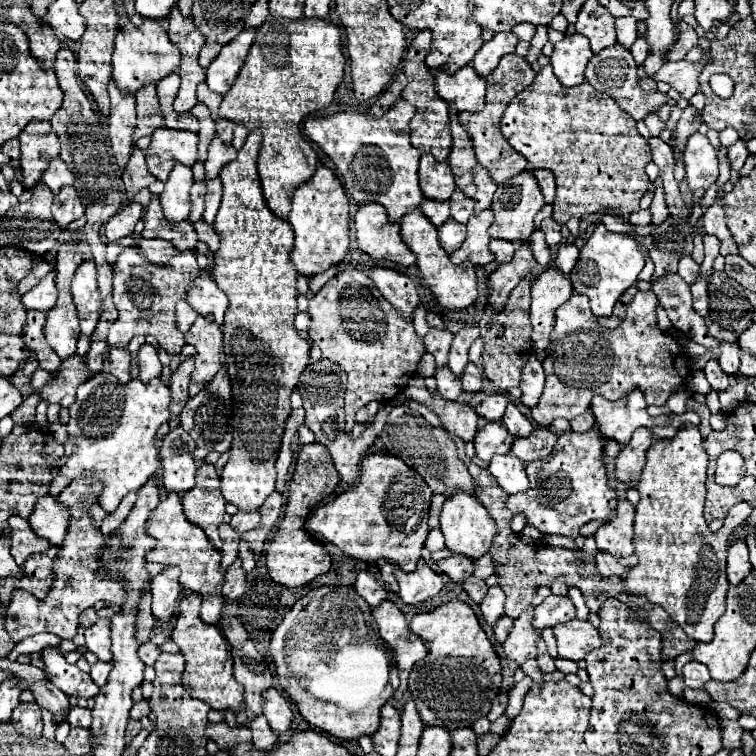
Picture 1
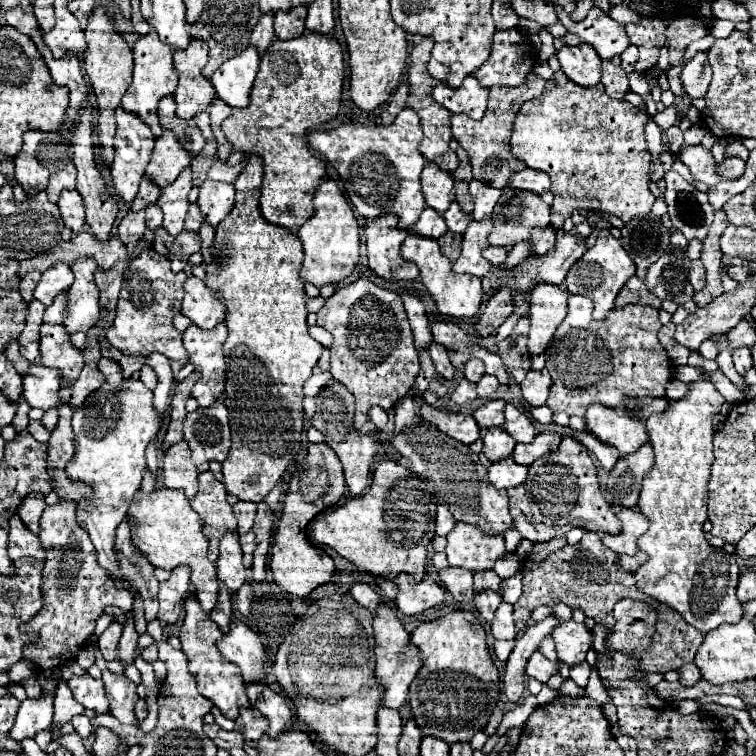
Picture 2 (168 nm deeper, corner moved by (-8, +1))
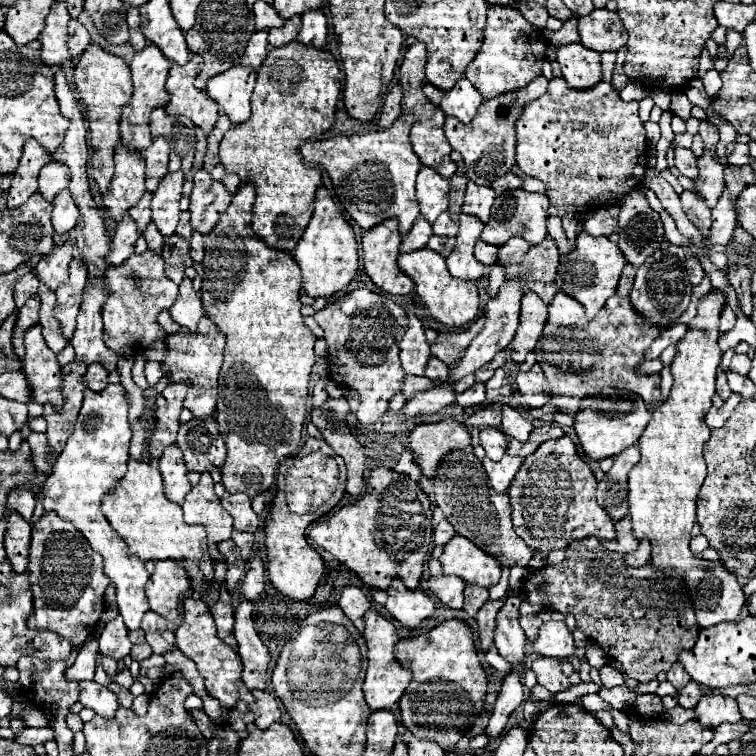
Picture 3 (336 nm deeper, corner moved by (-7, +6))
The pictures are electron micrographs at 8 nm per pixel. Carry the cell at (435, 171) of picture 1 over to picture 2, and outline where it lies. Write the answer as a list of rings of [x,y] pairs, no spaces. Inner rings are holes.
[[[426,163],[420,175],[420,183],[428,207],[444,213],[448,205],[454,201],[454,179],[448,171],[442,171],[436,163]]]

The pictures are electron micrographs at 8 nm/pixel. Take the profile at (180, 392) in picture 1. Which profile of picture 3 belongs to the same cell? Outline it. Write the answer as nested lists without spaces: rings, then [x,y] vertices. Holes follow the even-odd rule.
[[[183,382],[171,384],[157,396],[157,402],[155,402],[157,408],[153,412],[153,420],[157,424],[153,428],[151,438],[147,440],[147,452],[151,460],[159,460],[163,448],[175,444],[177,430],[179,430],[179,412],[183,408],[187,388],[189,384],[183,384]]]

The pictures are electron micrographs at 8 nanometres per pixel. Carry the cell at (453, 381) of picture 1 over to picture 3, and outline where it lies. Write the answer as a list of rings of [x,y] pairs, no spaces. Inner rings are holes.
[[[473,384],[469,390],[457,394],[457,404],[459,406],[483,406],[487,404],[487,398],[485,398],[485,386],[483,384]]]

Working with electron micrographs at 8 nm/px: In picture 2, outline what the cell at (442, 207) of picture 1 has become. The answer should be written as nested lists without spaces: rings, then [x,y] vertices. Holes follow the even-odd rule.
[[[426,207],[424,213],[420,215],[420,219],[416,221],[416,225],[412,227],[414,233],[420,233],[420,235],[426,235],[426,237],[440,237],[448,231],[448,225],[444,221],[444,215],[438,213],[436,209],[430,209]]]

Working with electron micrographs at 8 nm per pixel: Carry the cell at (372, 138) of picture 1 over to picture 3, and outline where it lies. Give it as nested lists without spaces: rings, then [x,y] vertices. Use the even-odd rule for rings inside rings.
[[[401,114],[387,130],[359,136],[333,136],[329,140],[309,140],[303,144],[303,160],[321,166],[329,174],[337,200],[363,232],[387,218],[399,218],[399,232],[407,234],[419,216],[415,178],[421,164],[409,142],[413,124],[415,116]]]

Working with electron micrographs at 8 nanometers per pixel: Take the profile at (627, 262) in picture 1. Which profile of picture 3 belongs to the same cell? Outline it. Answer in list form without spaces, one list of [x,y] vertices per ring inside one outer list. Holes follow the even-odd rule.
[[[581,232],[577,234],[575,250],[567,256],[561,256],[561,264],[555,274],[555,284],[563,294],[575,298],[585,308],[587,318],[593,318],[605,306],[607,298],[615,294],[617,282],[625,264],[627,260],[619,252],[617,244],[613,244],[609,238],[605,236],[595,238],[587,232]]]

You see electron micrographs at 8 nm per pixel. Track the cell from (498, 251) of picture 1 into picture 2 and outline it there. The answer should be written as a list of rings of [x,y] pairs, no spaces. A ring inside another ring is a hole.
[[[486,247],[484,249],[484,257],[488,261],[492,261],[492,265],[504,265],[506,257],[508,257],[508,249],[506,247]]]

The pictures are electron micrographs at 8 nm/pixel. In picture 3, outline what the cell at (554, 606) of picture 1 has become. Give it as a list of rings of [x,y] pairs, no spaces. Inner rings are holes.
[[[515,668],[515,670],[511,670],[505,676],[505,682],[503,682],[501,692],[497,696],[497,702],[493,706],[489,724],[485,728],[485,734],[489,736],[489,742],[493,742],[495,738],[499,738],[505,732],[505,726],[507,726],[509,716],[517,710],[517,706],[525,698],[525,688],[523,688],[523,684],[519,680],[521,678],[521,672],[519,670],[521,668]]]

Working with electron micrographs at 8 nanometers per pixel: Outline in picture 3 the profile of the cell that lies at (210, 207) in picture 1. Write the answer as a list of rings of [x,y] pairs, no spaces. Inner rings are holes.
[[[197,170],[193,178],[193,192],[189,196],[191,228],[201,234],[209,234],[231,204],[231,198],[233,196],[225,190],[225,186],[215,182],[209,172]]]

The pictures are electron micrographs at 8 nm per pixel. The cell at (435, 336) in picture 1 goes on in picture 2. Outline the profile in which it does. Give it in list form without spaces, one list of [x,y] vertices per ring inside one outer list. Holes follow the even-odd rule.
[[[432,341],[432,343],[430,343],[430,355],[432,355],[432,361],[434,361],[436,373],[442,375],[444,379],[452,379],[452,377],[454,377],[454,365],[450,363],[448,349]]]

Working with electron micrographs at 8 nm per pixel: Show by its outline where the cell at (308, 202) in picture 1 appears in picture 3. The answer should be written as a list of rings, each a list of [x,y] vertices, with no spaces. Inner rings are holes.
[[[319,188],[315,194],[313,218],[295,248],[295,262],[301,268],[301,286],[311,298],[329,298],[341,292],[357,274],[357,240],[353,228],[345,222],[337,202],[329,196],[327,188]]]

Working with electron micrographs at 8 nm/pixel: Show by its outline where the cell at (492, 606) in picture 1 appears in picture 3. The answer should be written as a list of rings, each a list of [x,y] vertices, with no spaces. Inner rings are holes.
[[[509,596],[507,604],[503,606],[503,612],[499,612],[497,630],[495,630],[495,646],[499,654],[515,668],[523,666],[527,650],[525,650],[525,632],[519,626],[519,598]]]

